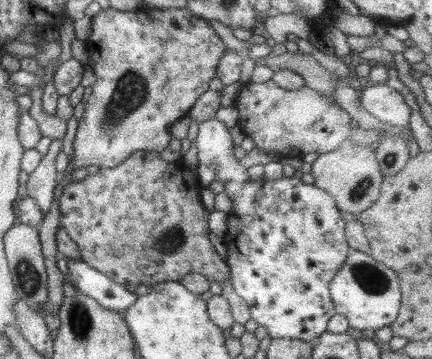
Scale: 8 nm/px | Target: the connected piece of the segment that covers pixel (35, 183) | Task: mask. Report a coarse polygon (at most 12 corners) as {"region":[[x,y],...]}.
{"region":[[52,139],[47,154],[28,174],[27,194],[37,201],[43,218],[62,180],[55,159],[62,139]]}

